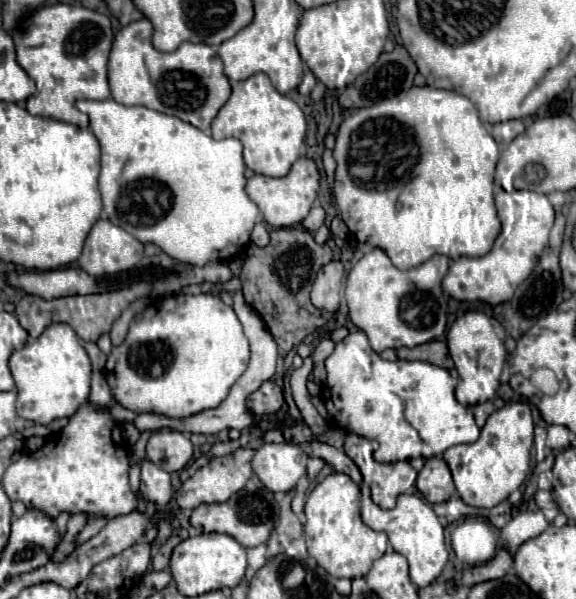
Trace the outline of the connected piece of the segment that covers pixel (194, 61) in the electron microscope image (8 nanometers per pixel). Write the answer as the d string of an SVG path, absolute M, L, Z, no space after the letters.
M148 19L128 23L114 37L110 61L108 61L108 83L110 83L114 101L118 101L122 105L144 105L148 109L154 109L154 111L160 111L166 115L174 115L174 117L202 129L204 133L210 133L212 119L216 117L220 107L230 99L230 83L222 71L220 55L216 53L216 49L212 49L210 45L204 45L204 43L182 43L176 51L162 53L152 47L150 37L152 37L152 25Z

